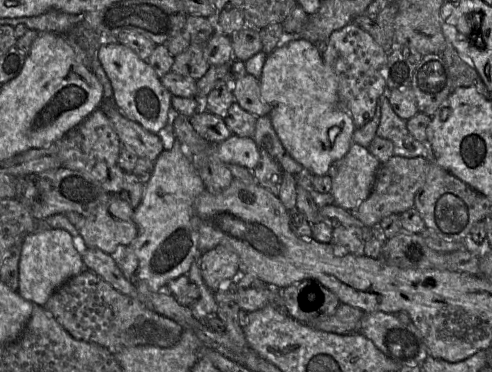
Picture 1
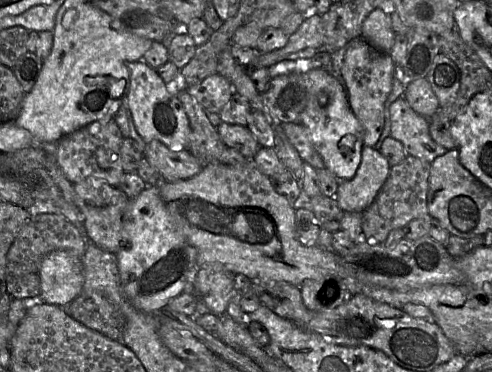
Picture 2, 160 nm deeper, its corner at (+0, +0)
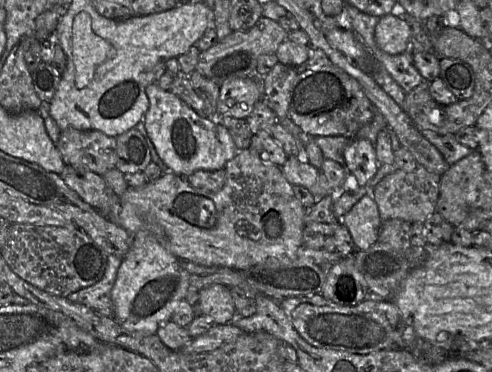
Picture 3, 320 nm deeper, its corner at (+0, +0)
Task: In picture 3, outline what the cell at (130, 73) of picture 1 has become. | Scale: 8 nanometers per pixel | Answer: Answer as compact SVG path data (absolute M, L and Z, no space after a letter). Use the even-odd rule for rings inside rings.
M157 82L146 87L149 108L143 121L149 137L163 162L179 176L187 177L196 170L224 169L238 150L228 130L189 107L179 97L160 88Z

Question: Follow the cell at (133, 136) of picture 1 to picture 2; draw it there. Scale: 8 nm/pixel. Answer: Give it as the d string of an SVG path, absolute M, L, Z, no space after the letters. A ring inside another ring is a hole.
M159 140L146 143L144 157L158 171L160 180L178 181L191 178L202 168L201 163L187 149L171 149Z

